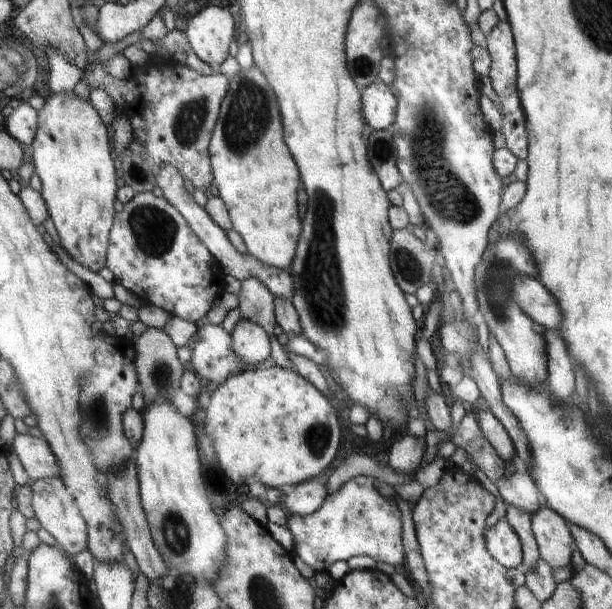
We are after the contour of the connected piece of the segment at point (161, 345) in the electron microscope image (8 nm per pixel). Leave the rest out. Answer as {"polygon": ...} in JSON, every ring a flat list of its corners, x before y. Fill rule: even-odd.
{"polygon":[[148,326,148,329,136,339,134,348,138,353,135,359,135,369,138,371,146,406,150,403,158,403,158,401,174,403,174,395,178,389,181,389,179,383,185,369,178,359,177,347,174,347,170,337,164,333,164,330]]}

